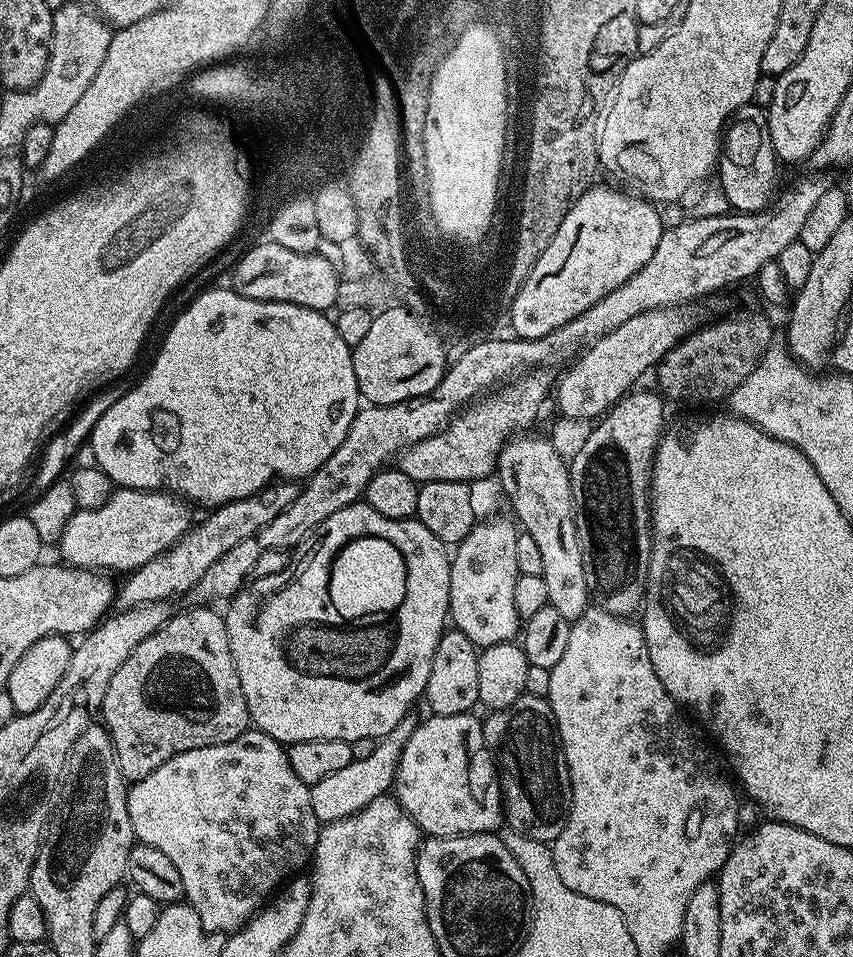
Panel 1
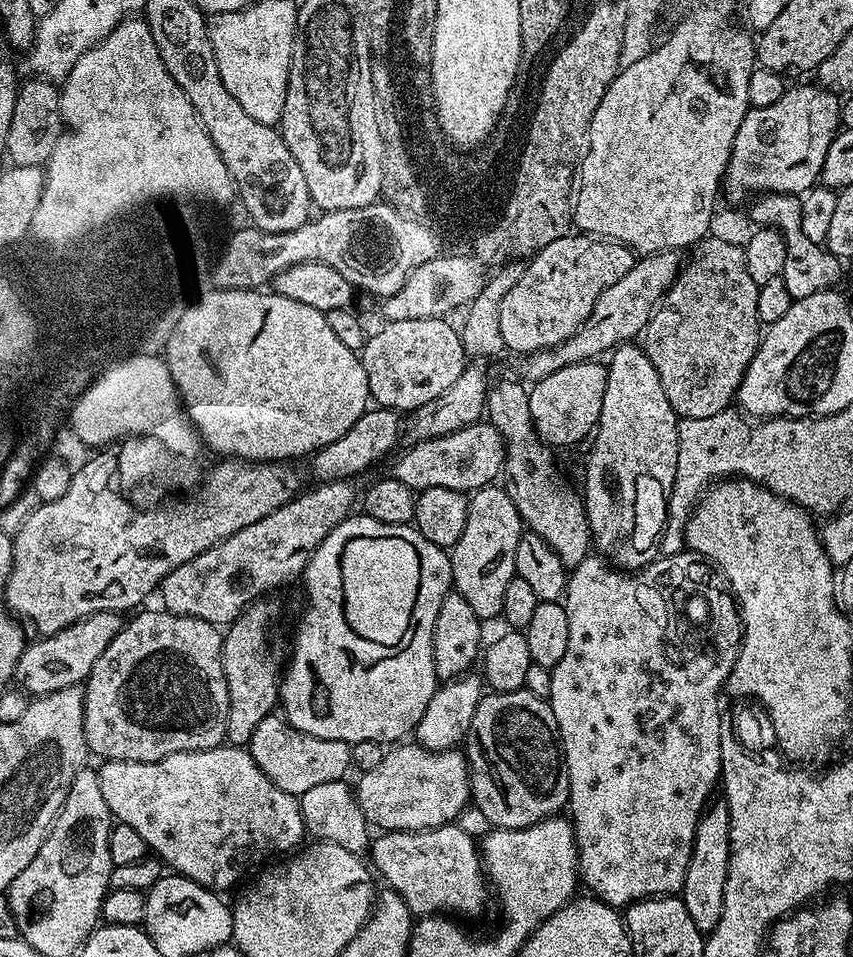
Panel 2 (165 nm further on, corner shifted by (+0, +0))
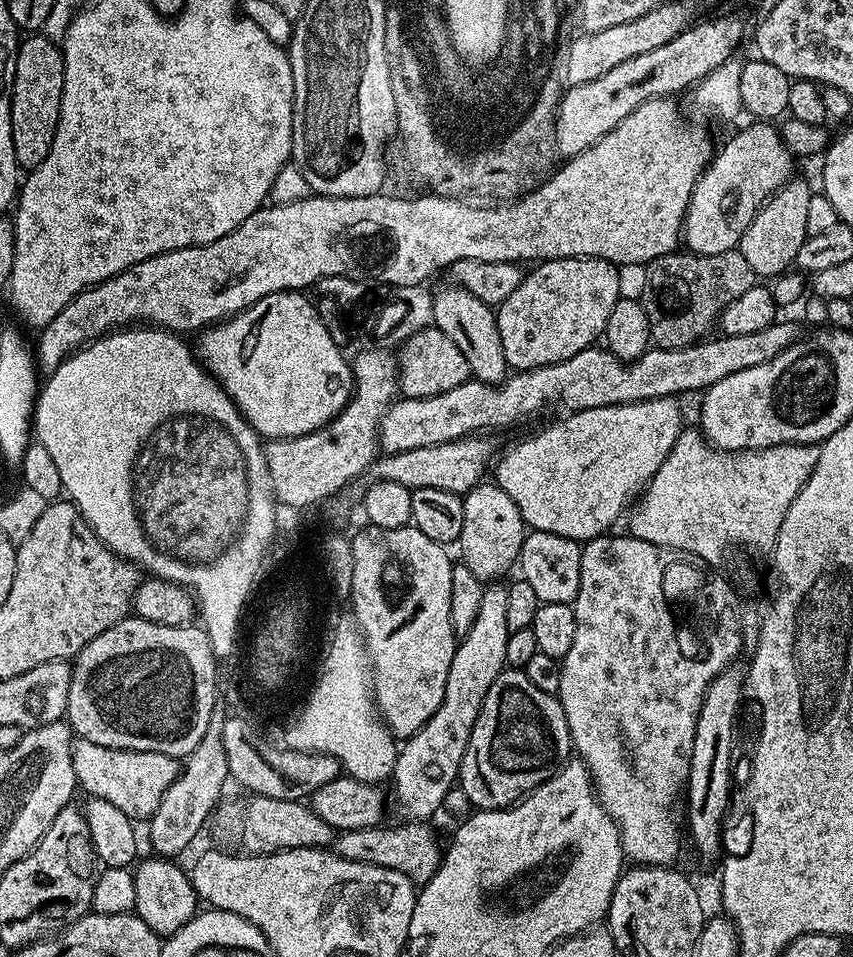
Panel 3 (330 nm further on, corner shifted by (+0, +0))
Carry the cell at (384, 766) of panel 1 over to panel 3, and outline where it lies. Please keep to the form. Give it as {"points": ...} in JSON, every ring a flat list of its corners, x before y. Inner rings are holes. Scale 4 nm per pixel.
{"points":[[265,796,243,797,245,800,228,800,216,808,210,820,210,828,216,831,216,836,221,840,223,847,235,850,237,853,250,856,265,856,268,852,279,852,281,848,328,848,334,840,334,830,330,822,318,818,318,814,304,800,279,800]]}

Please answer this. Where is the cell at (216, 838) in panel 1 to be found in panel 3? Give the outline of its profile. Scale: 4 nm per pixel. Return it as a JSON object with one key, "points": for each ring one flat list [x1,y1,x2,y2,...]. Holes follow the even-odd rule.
{"points":[[77,739,72,745,72,757,77,785,83,791,85,788,89,797,118,806,122,814,136,822,147,821,155,814,163,794,178,775,177,761,166,754,107,748,89,740]]}

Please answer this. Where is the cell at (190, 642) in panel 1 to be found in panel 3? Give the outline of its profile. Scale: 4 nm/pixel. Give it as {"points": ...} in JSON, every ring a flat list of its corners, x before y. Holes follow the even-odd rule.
{"points":[[125,618,119,620,114,626,107,628,102,634,98,634,98,638,91,640,74,657,66,720,73,733,79,739,89,740,98,746,134,750,135,752,157,752,158,754,166,754,173,758,185,758,201,742,202,736,206,733,206,728,210,723,211,712,218,703,218,697,216,697,216,676,218,677,218,661,215,653,212,652,212,643,208,640,208,634,204,631,203,627,186,624,162,626,158,622,150,622,149,620]]}

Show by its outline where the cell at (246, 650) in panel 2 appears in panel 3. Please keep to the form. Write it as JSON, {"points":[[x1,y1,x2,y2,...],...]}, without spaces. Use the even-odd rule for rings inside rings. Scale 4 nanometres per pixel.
{"points":[[218,702,211,712,210,723,206,728,206,733,203,734,201,742,195,747,191,754,185,757,183,766,176,777,175,782,171,784,162,796,162,801,159,803,158,810,149,819,150,826,150,842,155,855,162,858,174,858,175,855,184,851,196,838,200,830,205,828,209,818,213,815,219,802,221,801,222,788,225,782,229,779,229,764,226,756,224,730,225,722,228,717,224,703]]}

